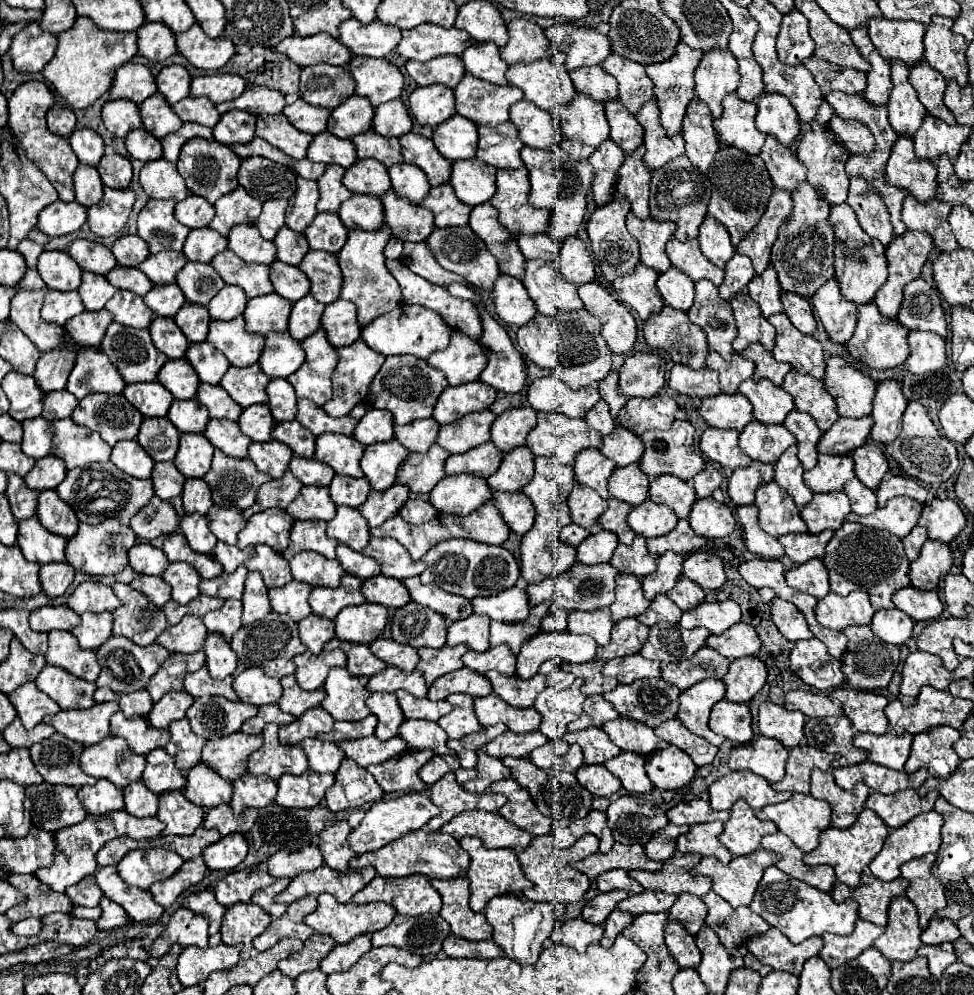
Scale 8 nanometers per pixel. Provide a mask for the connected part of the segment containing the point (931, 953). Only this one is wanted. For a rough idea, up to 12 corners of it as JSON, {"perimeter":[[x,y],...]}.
{"perimeter":[[951,943],[921,945],[917,953],[929,961],[935,977],[957,961]]}

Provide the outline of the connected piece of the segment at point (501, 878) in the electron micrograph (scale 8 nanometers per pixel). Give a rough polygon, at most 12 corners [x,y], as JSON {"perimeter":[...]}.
{"perimeter":[[479,837],[459,841],[469,853],[469,907],[531,887],[513,849],[489,849]]}

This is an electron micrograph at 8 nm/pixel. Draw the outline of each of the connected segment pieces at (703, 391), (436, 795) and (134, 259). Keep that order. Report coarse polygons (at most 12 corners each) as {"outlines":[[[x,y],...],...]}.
{"outlines":[[[675,365],[669,387],[689,397],[721,393],[719,373]],[[447,773],[431,787],[441,809],[427,825],[439,831],[451,817],[471,809],[499,811],[497,793],[465,791]],[[139,235],[119,237],[113,255],[119,265],[137,267],[149,257]]]}

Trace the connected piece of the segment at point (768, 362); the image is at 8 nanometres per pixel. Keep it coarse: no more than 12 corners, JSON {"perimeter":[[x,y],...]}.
{"perimeter":[[761,343],[741,351],[745,359],[755,361],[753,379],[769,379],[781,385],[791,369],[779,363]]}

